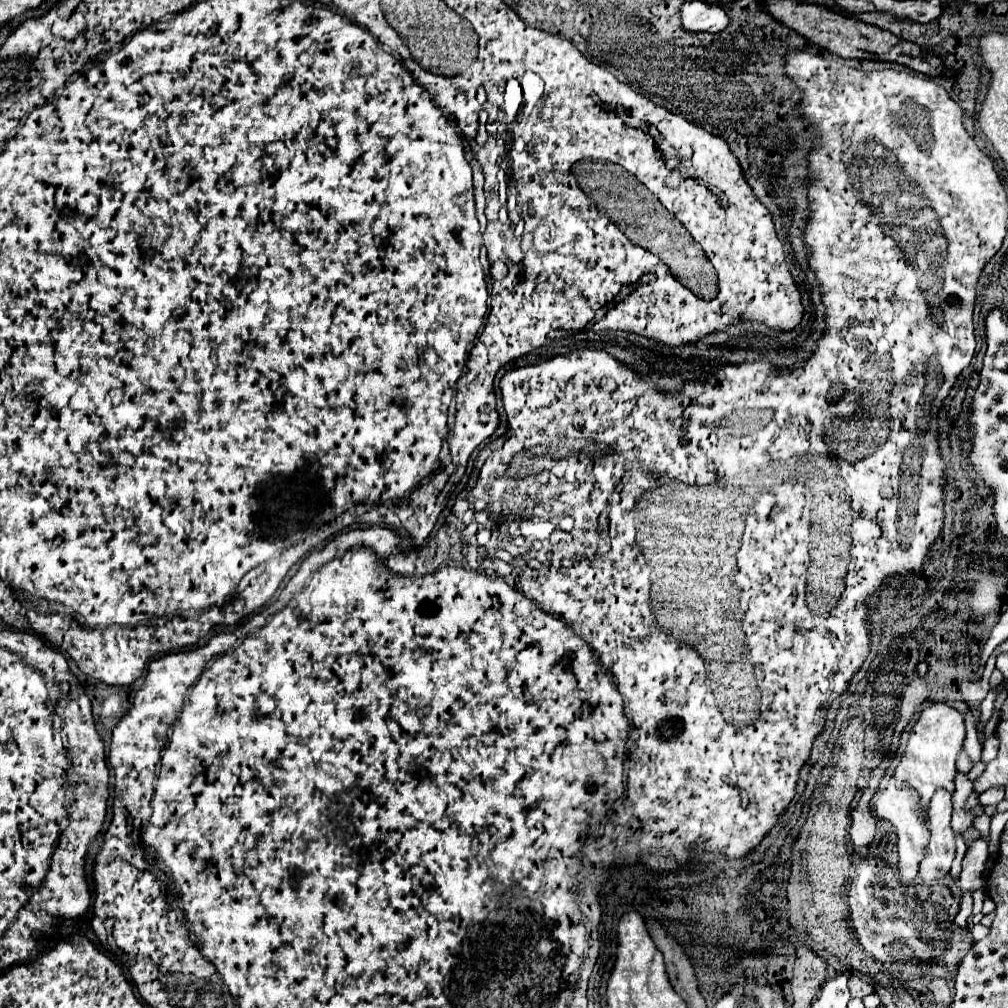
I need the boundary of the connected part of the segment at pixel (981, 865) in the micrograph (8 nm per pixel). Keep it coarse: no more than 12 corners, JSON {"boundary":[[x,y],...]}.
{"boundary":[[971,843],[959,879],[962,894],[983,887],[987,843]]}

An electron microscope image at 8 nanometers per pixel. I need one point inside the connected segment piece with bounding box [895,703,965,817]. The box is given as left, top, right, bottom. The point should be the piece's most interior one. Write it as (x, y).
(934, 743)

